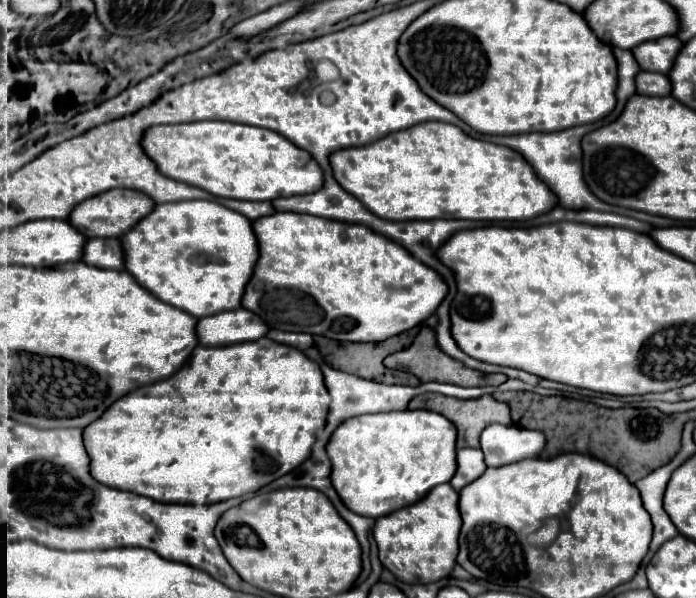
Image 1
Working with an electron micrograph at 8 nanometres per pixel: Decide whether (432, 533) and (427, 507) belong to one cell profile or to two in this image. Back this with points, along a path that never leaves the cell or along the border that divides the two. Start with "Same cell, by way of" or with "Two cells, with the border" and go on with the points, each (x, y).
Same cell, by way of (433, 520)

